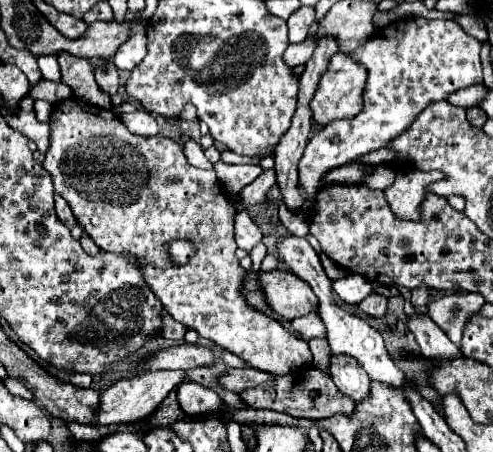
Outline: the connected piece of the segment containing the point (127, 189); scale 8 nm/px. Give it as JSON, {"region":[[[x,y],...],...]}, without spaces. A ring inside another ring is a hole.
{"region":[[[66,99],[58,105],[54,105],[54,111],[52,111],[52,117],[50,117],[50,127],[52,127],[52,135],[50,135],[50,149],[42,161],[42,167],[52,175],[52,181],[54,181],[54,189],[56,193],[60,193],[68,205],[72,207],[78,223],[82,225],[82,229],[94,239],[94,243],[98,247],[102,247],[104,251],[110,251],[110,253],[116,253],[116,255],[132,255],[138,263],[138,269],[144,277],[144,283],[152,289],[152,293],[162,301],[164,309],[182,325],[198,331],[200,337],[204,339],[210,339],[214,341],[218,347],[238,355],[240,359],[244,359],[250,367],[254,369],[262,369],[262,371],[270,371],[274,375],[286,375],[286,373],[296,373],[298,369],[306,369],[306,365],[312,363],[312,357],[310,357],[310,347],[308,347],[308,341],[306,339],[300,339],[292,333],[288,333],[276,319],[268,317],[266,313],[262,311],[256,311],[244,297],[244,277],[246,277],[246,271],[240,267],[240,261],[236,259],[234,251],[236,251],[236,241],[234,241],[234,215],[236,215],[236,209],[234,205],[226,199],[226,191],[222,189],[222,185],[218,183],[216,179],[216,173],[214,169],[212,171],[204,171],[204,169],[198,169],[194,165],[188,163],[182,147],[174,141],[174,139],[168,139],[168,137],[162,137],[162,135],[154,135],[154,137],[140,137],[140,135],[132,135],[124,123],[120,121],[120,117],[116,117],[112,111],[108,109],[98,109],[90,103],[84,103],[80,99]],[[172,239],[186,239],[194,245],[196,253],[194,257],[186,263],[186,265],[178,265],[170,253],[168,253],[168,243]]]}

